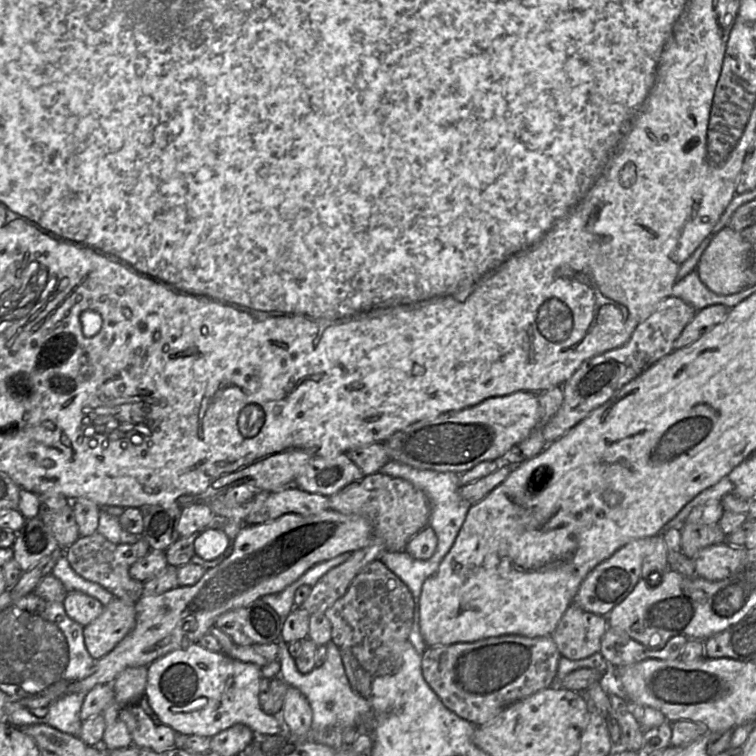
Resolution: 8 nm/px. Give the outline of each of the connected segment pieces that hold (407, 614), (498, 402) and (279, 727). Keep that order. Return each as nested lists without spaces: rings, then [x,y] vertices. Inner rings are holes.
[[[375,560],[366,565],[351,582],[346,593],[325,611],[331,623],[331,642],[341,651],[351,650],[352,654],[373,678],[393,675],[402,664],[404,644],[409,640],[413,626],[414,599],[407,585],[383,562]]]
[[[514,392],[487,398],[480,403],[415,422],[383,443],[390,460],[411,467],[462,474],[486,460],[501,461],[506,452],[525,440],[540,423],[537,393]]]
[[[194,643],[148,665],[145,698],[161,724],[188,736],[212,738],[235,724],[246,725],[255,736],[286,732],[280,716],[265,714],[259,705],[261,669]]]

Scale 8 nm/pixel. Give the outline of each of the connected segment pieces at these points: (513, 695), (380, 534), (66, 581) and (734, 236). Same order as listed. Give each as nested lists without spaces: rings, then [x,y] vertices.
[[[552,634],[542,637],[503,635],[475,642],[427,647],[422,654],[421,667],[425,681],[442,703],[462,719],[480,726],[494,719],[511,704],[555,684],[560,658]]]
[[[380,472],[364,475],[359,481],[349,484],[328,498],[330,510],[367,519],[372,527],[372,538],[382,539],[386,552],[404,551],[408,541],[429,525],[431,505],[424,492],[406,480]]]
[[[62,556],[54,566],[52,574],[64,585],[67,592],[80,591],[98,599],[104,606],[112,601],[113,594],[98,583],[78,575],[71,567],[66,556]]]
[[[726,226],[715,235],[702,253],[695,270],[700,281],[710,291],[718,295],[730,295],[749,286],[748,270],[750,259],[750,244],[738,232]]]

